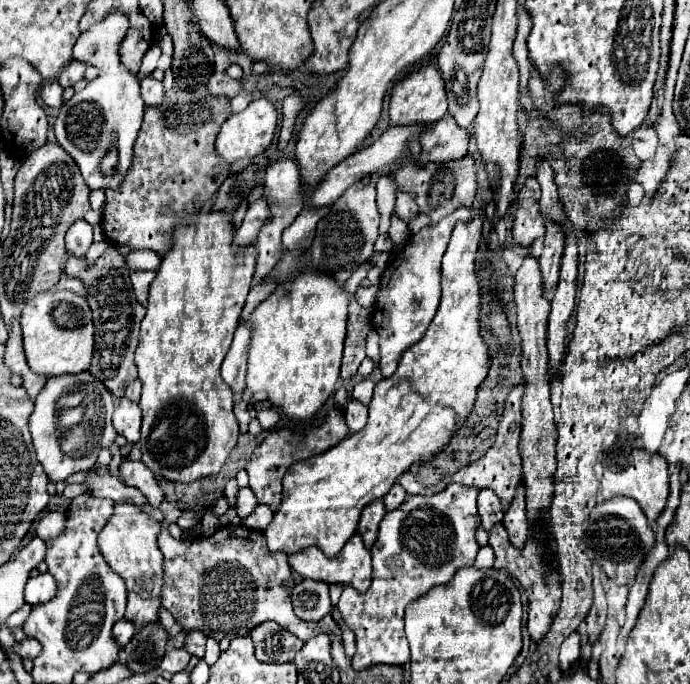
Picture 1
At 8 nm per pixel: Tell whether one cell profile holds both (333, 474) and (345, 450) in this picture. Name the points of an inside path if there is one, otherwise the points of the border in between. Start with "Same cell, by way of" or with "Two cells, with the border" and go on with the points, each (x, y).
Same cell, by way of (341, 464)

